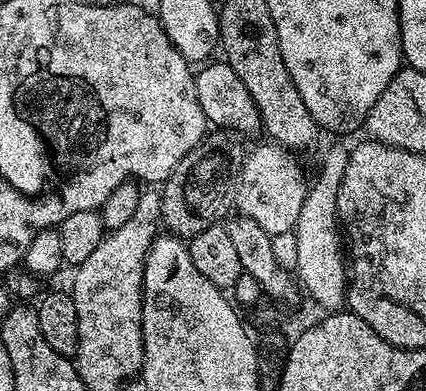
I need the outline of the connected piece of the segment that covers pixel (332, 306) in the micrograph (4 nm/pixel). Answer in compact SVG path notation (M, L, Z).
M338 147L330 149L322 158L322 167L314 178L314 183L309 183L304 200L304 208L300 208L298 223L294 225L292 239L294 238L294 258L298 261L296 278L301 289L318 306L323 306L323 311L338 312L346 306L346 287L348 285L348 262L344 257L344 238L340 233L338 221L338 193L340 184L344 180L344 168L348 168L349 149Z

